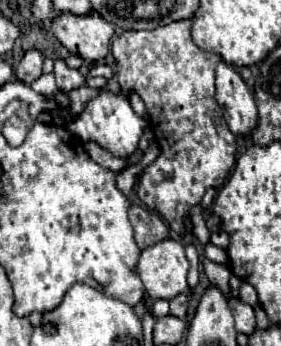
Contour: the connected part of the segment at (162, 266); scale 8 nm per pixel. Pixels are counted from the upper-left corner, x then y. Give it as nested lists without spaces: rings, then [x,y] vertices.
[[[164,239],[142,251],[138,275],[152,299],[174,299],[188,289],[188,267],[184,245]]]

